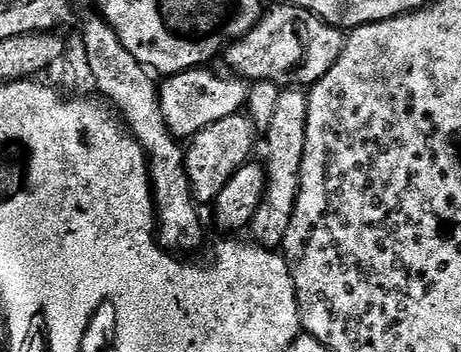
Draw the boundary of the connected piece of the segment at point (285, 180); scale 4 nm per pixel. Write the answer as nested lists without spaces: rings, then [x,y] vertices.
[[[298,88],[283,89],[277,98],[276,109],[272,118],[265,125],[264,159],[266,185],[262,199],[254,212],[249,225],[251,239],[262,246],[280,242],[287,232],[291,221],[295,198],[298,196],[299,168],[302,165],[304,152],[304,134],[306,133],[307,93]]]

